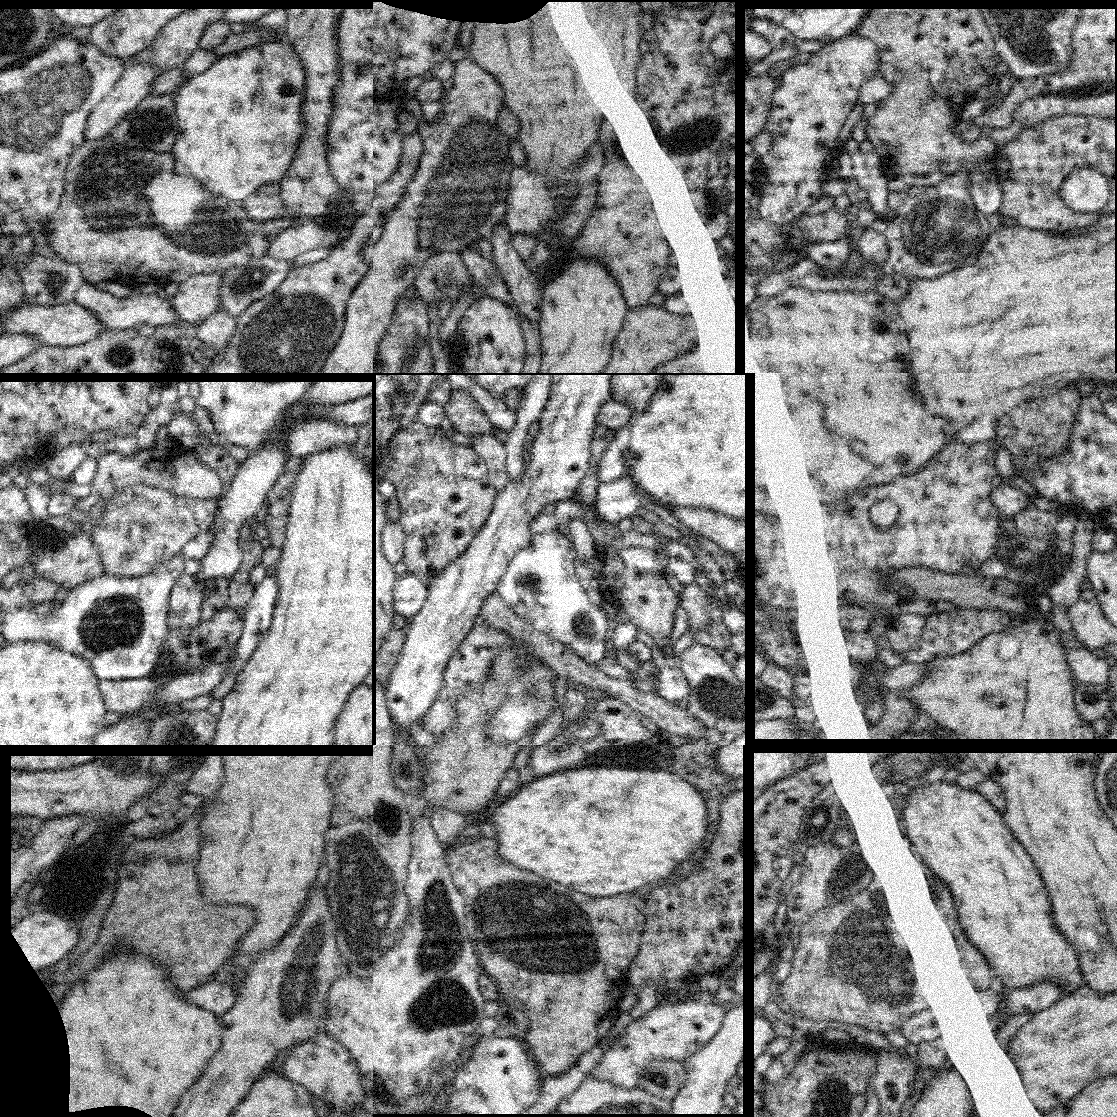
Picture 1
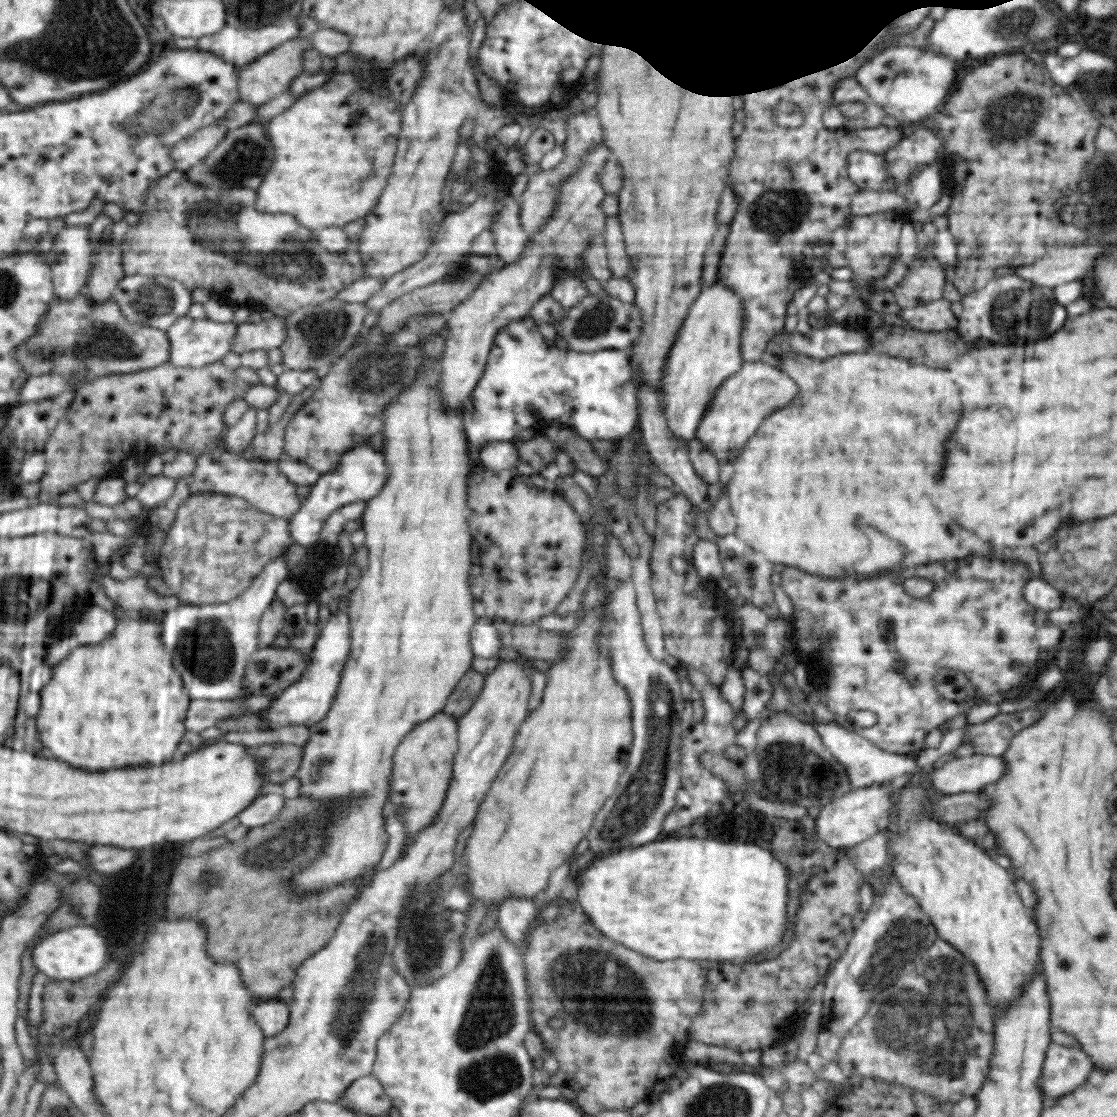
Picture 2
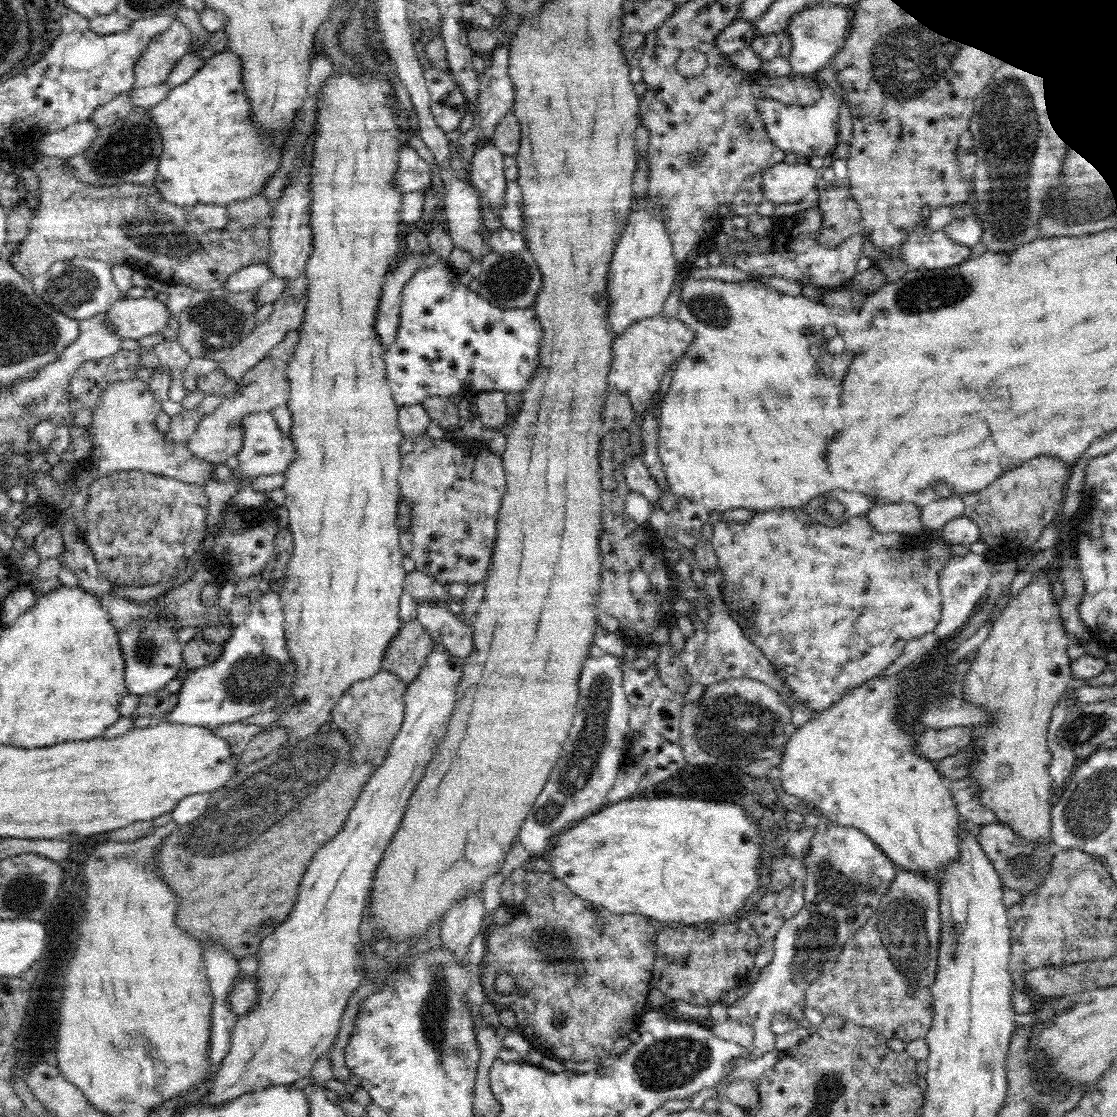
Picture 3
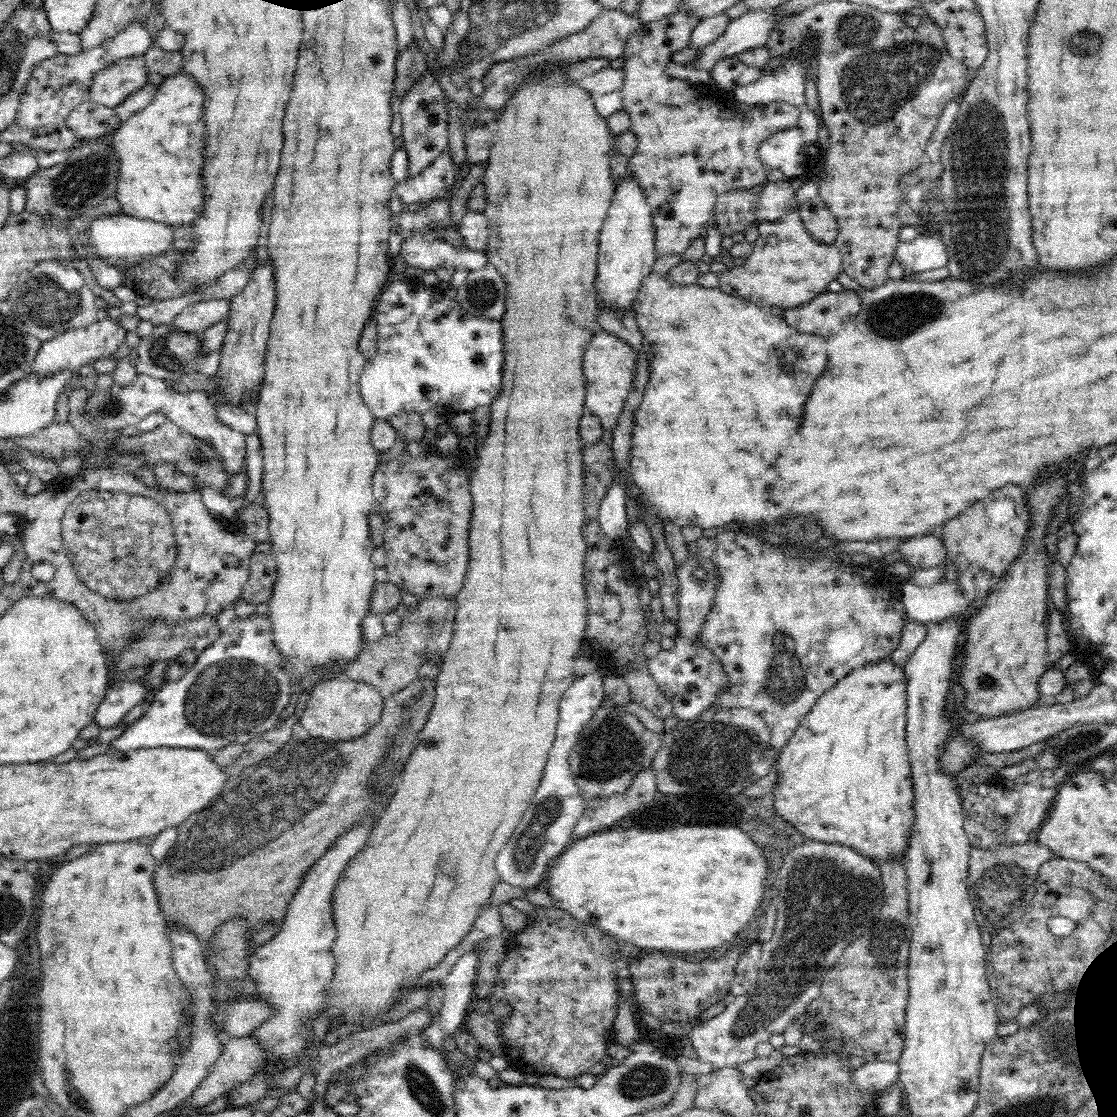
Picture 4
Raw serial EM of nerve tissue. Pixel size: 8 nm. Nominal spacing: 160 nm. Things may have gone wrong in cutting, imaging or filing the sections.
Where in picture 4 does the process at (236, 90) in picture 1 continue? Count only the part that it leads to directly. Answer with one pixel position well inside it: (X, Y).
(161, 151)

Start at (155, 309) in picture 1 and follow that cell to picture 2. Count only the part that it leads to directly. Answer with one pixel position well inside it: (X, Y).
(197, 342)

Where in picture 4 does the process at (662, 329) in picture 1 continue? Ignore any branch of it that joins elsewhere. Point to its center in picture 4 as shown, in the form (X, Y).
(610, 365)

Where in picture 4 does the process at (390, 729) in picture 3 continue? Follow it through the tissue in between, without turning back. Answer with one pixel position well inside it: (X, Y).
(337, 710)

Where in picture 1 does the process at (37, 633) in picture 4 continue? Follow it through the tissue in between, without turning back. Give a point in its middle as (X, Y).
(27, 707)

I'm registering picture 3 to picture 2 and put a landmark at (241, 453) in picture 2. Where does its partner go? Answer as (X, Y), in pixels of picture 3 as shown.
(166, 439)

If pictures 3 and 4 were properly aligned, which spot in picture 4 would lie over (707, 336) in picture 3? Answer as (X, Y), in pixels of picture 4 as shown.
(685, 360)

